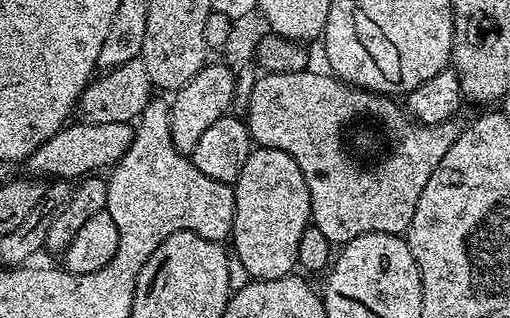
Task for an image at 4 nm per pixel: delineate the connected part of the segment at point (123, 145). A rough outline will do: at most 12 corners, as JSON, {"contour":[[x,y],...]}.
{"contour":[[129,123],[65,124],[26,168],[80,179],[126,155]]}

